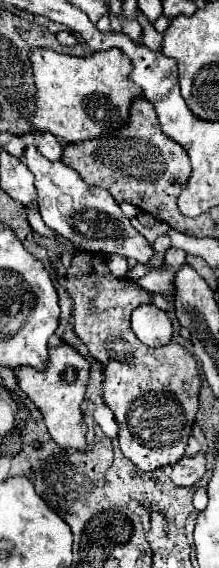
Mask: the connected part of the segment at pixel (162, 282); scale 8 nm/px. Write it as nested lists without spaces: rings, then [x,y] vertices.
[[[152,271],[148,275],[144,275],[142,279],[136,281],[136,285],[140,285],[146,291],[152,293],[172,293],[174,291],[174,273],[170,271]]]

